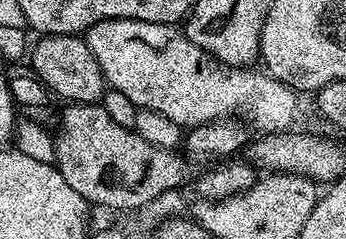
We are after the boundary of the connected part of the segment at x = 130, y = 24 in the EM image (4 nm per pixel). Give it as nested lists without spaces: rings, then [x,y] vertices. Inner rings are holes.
[[[101,20],[90,26],[83,39],[91,54],[95,54],[95,62],[99,62],[106,85],[112,91],[127,94],[138,110],[145,111],[146,108],[149,112],[158,112],[171,123],[182,124],[182,129],[198,128],[200,124],[226,118],[240,118],[263,134],[290,131],[296,125],[299,98],[294,89],[264,71],[255,72],[249,66],[231,68],[212,59],[209,53],[188,40],[180,27],[142,20]]]

